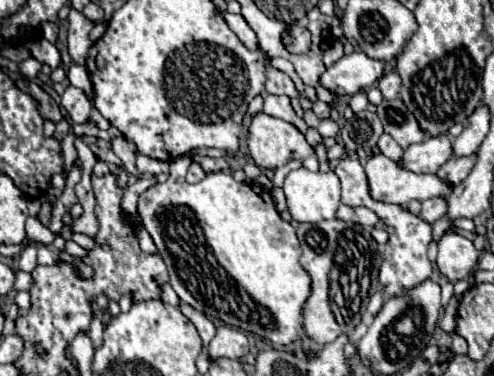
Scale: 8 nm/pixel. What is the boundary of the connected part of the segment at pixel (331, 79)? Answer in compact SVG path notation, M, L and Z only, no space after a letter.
M352 53L338 59L332 67L320 75L320 85L338 97L354 95L366 87L372 87L384 71L384 63L370 59L364 53Z

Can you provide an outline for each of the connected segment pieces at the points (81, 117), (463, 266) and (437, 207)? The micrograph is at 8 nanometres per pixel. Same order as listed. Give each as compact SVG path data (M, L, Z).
M70 85L62 95L62 107L68 111L72 123L86 123L92 111L92 101L82 89Z
M446 233L438 245L436 265L448 281L466 279L478 265L478 251L470 239L458 233Z
M444 197L426 199L426 201L422 203L422 213L420 213L420 217L424 217L428 223L434 223L434 221L438 221L438 219L446 213L446 209L448 209L448 203L446 203Z

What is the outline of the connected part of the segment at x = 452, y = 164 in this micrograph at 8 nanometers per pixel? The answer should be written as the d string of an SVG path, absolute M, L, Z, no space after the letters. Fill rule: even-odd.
M468 155L468 157L452 157L446 165L440 167L438 177L442 177L444 181L458 185L468 177L468 171L472 171L472 163L476 163L476 155Z

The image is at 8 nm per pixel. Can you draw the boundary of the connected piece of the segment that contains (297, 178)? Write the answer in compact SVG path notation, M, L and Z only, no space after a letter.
M290 171L282 189L292 219L300 223L332 219L340 207L340 181L334 171Z

